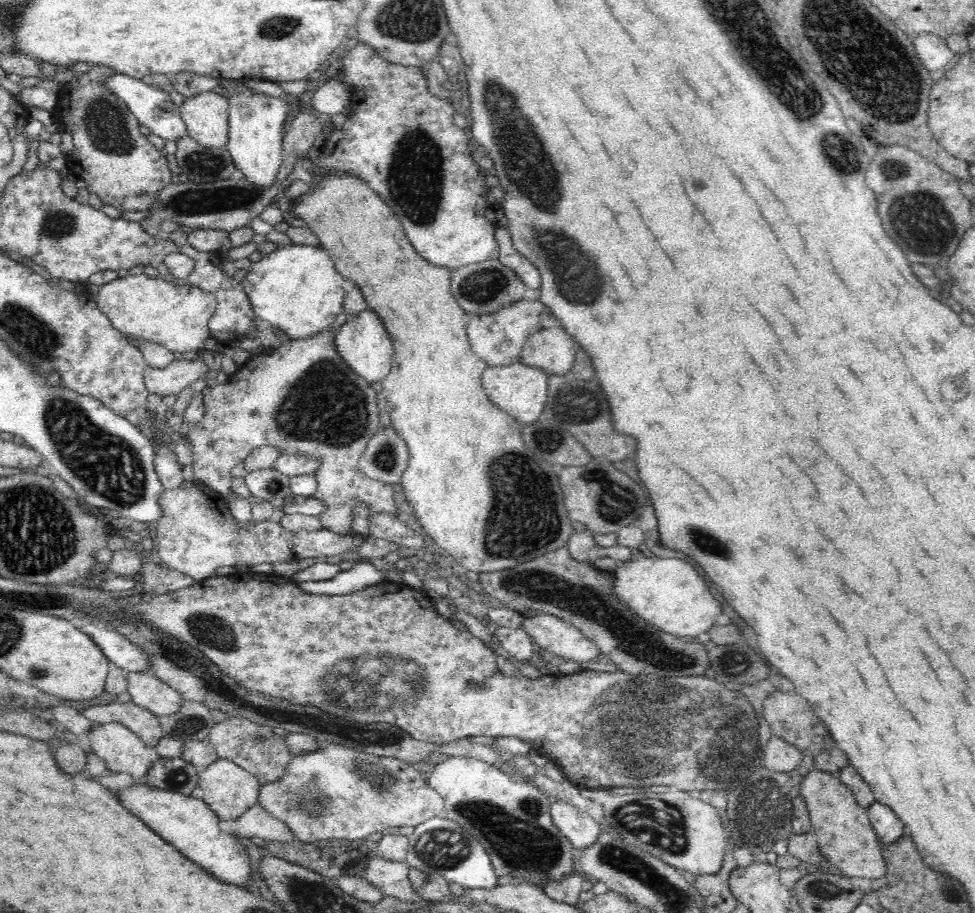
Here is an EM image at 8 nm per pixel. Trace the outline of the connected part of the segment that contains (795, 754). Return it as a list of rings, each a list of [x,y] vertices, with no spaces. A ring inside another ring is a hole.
[[[773,734],[764,750],[764,764],[770,770],[791,773],[802,762],[802,753],[797,746],[786,742],[784,739]]]

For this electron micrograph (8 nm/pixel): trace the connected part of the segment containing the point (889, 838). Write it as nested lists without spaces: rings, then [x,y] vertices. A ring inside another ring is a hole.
[[[874,801],[867,809],[869,822],[877,835],[881,845],[888,846],[898,842],[900,838],[907,835],[905,827],[896,814],[886,805]]]

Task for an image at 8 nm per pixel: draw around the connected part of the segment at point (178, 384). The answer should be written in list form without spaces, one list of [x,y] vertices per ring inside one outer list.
[[[202,358],[174,360],[162,369],[148,367],[145,371],[146,388],[152,395],[178,395],[181,390],[201,380],[208,372],[210,366]]]

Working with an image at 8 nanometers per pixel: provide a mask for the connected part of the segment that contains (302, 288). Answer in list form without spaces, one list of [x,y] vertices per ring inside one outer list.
[[[282,246],[253,262],[241,283],[255,314],[291,339],[309,338],[327,329],[342,312],[342,300],[346,296],[342,288],[344,278],[321,246]]]

